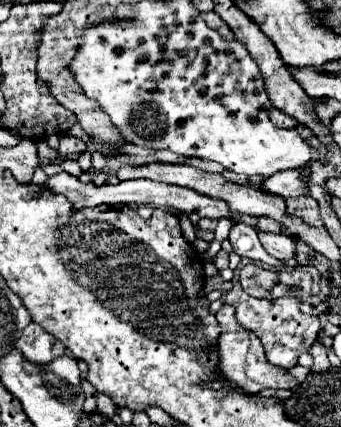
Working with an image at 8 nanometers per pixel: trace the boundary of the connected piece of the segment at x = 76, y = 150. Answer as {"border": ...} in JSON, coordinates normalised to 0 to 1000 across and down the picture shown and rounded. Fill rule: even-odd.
{"border":[[[205,314],[176,319],[176,347],[170,347],[176,361],[235,361],[246,351],[252,351],[252,337],[235,323],[217,323]]]}

